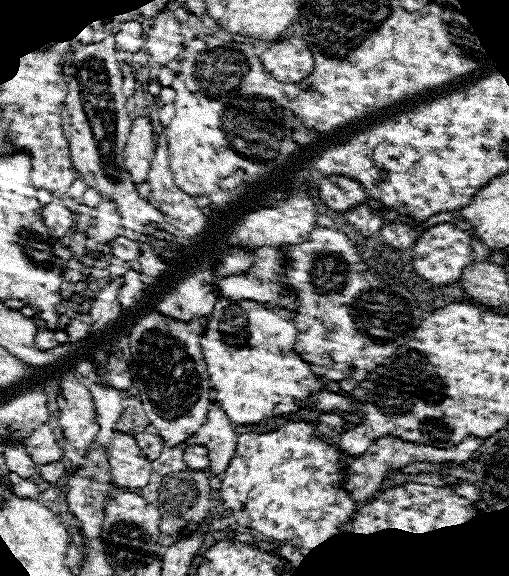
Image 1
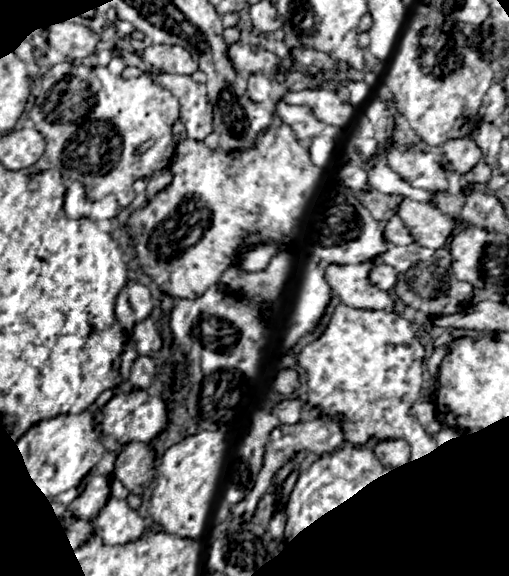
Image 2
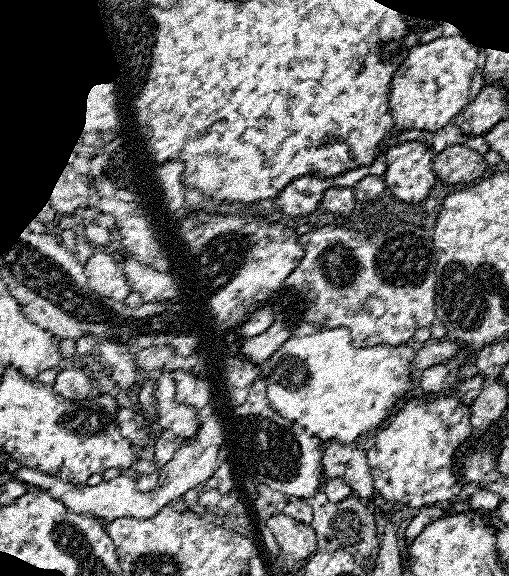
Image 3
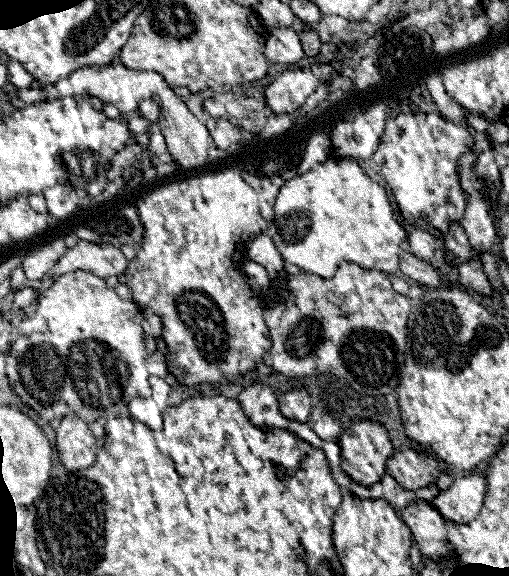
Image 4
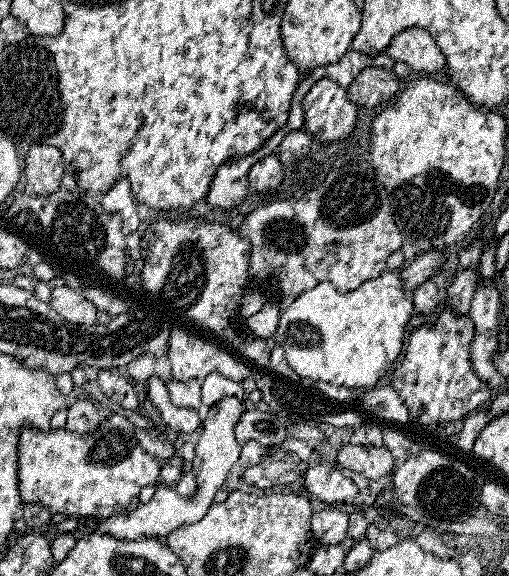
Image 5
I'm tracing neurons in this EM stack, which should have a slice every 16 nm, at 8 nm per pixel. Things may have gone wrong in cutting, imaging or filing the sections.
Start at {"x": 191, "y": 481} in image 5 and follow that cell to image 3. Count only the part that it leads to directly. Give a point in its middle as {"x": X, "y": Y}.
{"x": 148, "y": 483}

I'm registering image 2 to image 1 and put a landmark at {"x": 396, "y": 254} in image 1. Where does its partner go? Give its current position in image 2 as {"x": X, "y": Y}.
{"x": 161, "y": 378}

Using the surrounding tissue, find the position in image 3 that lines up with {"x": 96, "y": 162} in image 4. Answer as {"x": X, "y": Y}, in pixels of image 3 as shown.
{"x": 104, "y": 424}

